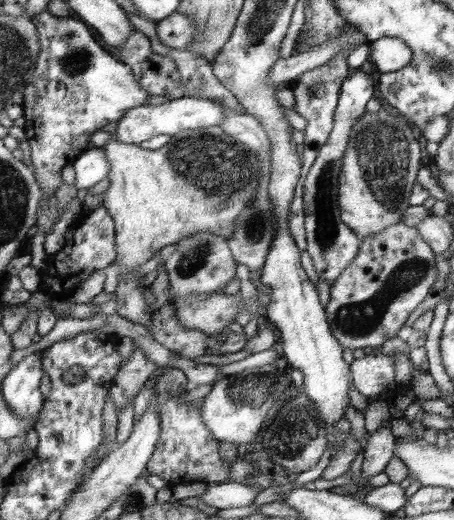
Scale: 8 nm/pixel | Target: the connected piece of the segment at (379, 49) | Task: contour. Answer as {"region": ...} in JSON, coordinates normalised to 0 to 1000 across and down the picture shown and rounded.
{"region":[[[841,71],[808,79],[811,113],[839,140],[863,140],[903,127],[907,94],[890,77],[874,71]]]}

